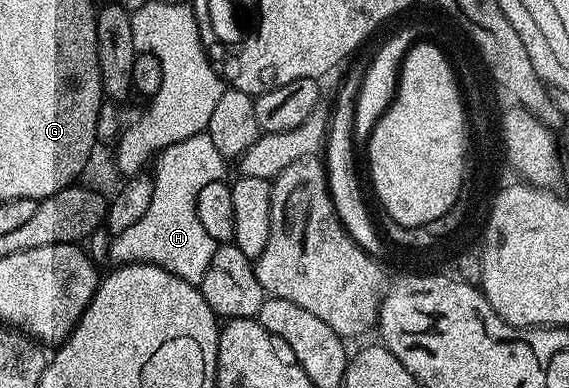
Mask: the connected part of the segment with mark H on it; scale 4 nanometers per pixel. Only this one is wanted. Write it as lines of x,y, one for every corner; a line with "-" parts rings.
206,131
182,139
164,148
156,156
152,172
153,193
145,215
128,229
112,238
111,255
115,263
151,263
165,268
200,286
219,244
205,230
197,216
197,197
207,185
220,183
227,176
227,160

